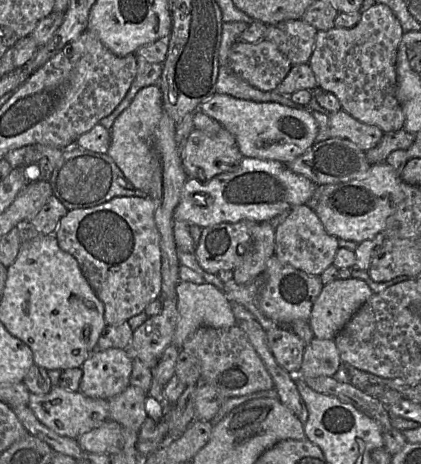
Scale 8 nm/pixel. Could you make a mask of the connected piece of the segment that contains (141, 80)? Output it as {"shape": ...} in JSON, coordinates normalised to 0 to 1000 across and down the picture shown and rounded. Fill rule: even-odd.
{"shape":[[[323,121],[325,157],[318,175],[311,181],[299,207],[278,228],[278,233],[254,252],[240,256],[235,267],[261,280],[273,256],[311,224],[323,203],[340,190],[352,185],[378,188],[378,177],[385,159],[385,138],[352,136],[337,123]]]}

